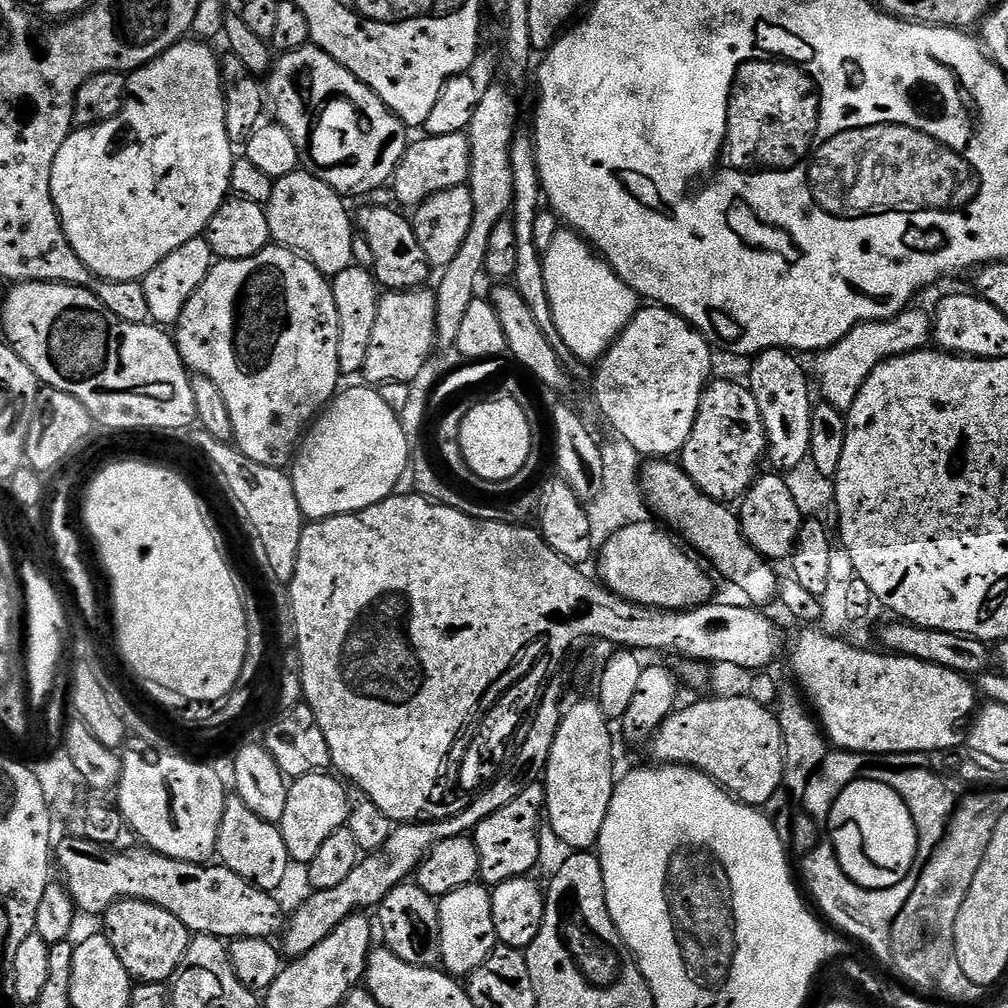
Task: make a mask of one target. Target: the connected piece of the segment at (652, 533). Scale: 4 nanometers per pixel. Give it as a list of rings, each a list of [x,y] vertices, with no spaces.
[[[646,519],[638,522],[637,524],[628,524],[626,527],[616,530],[604,546],[599,549],[598,560],[600,556],[601,576],[599,576],[599,579],[602,581],[604,587],[607,588],[608,591],[612,592],[613,595],[620,596],[624,600],[630,601],[632,604],[641,604],[644,608],[663,608],[665,612],[682,612],[686,608],[696,608],[700,604],[708,604],[709,601],[713,599],[712,580],[706,573],[703,572],[702,569],[700,569],[699,562],[701,563],[701,561],[699,559],[696,559],[697,561],[691,560],[691,558],[688,557],[687,554],[684,553],[683,550],[680,549],[679,546],[676,545],[675,542],[672,541],[658,525],[652,523],[653,521],[651,519]]]

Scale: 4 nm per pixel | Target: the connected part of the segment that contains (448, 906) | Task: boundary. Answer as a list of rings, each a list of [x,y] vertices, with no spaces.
[[[480,882],[467,884],[439,897],[438,907],[442,934],[440,958],[443,967],[457,978],[467,978],[474,970],[478,970],[478,966],[482,966],[482,962],[486,962],[486,958],[498,947],[491,891]]]

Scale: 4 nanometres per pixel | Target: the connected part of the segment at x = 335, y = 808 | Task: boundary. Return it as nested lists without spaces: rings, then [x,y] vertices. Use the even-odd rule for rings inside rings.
[[[317,770],[295,777],[288,785],[286,811],[282,813],[278,827],[282,842],[286,842],[289,861],[293,865],[311,864],[314,858],[318,858],[318,850],[322,850],[326,838],[330,838],[330,834],[348,823],[349,789],[335,775],[332,776],[327,776],[323,770]]]

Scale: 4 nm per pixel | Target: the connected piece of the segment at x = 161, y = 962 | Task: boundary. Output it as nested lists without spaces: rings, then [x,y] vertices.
[[[119,899],[103,913],[103,920],[103,935],[107,936],[110,946],[114,946],[118,958],[122,958],[122,966],[126,966],[133,981],[163,984],[180,971],[180,964],[188,952],[190,933],[170,910],[162,910],[145,900]]]

